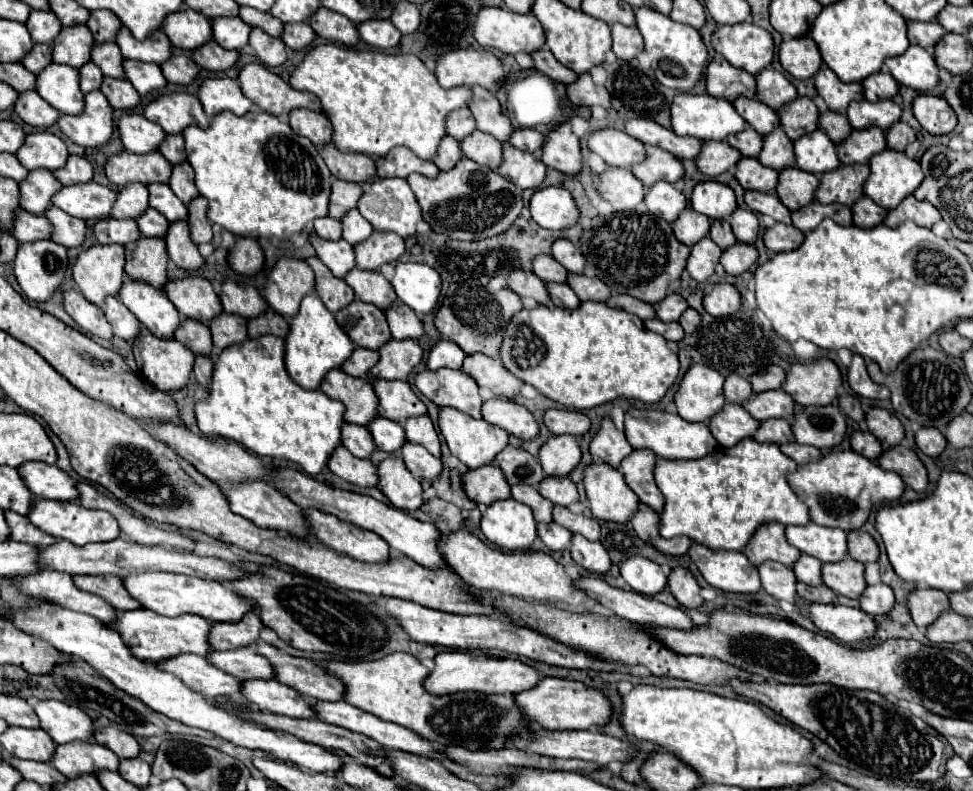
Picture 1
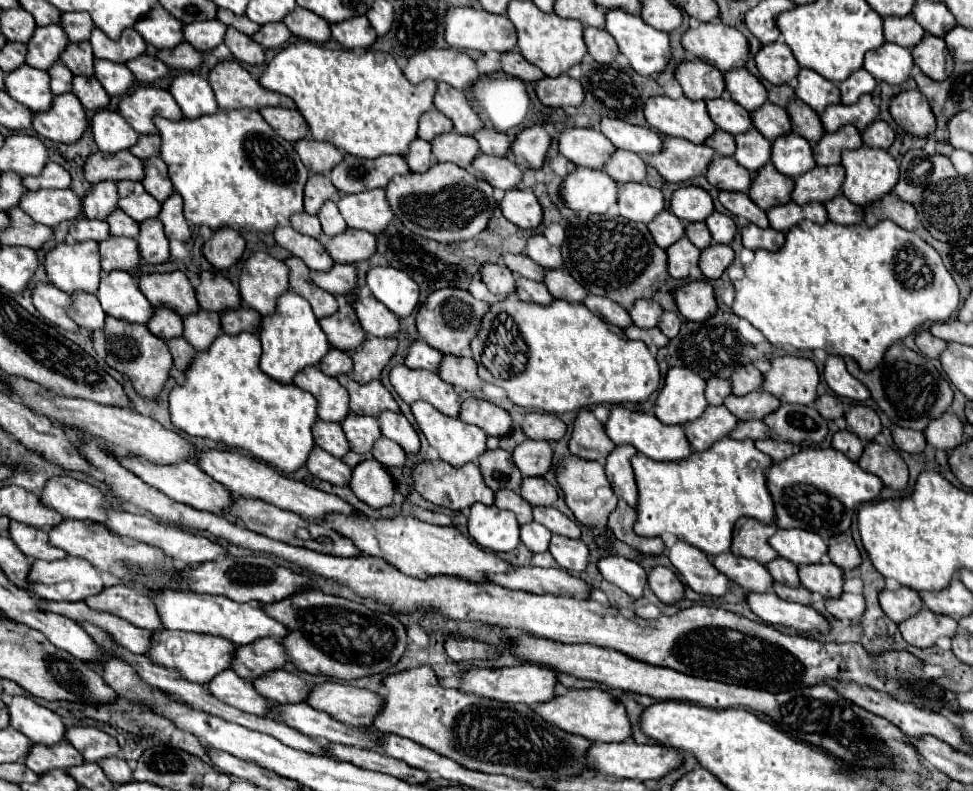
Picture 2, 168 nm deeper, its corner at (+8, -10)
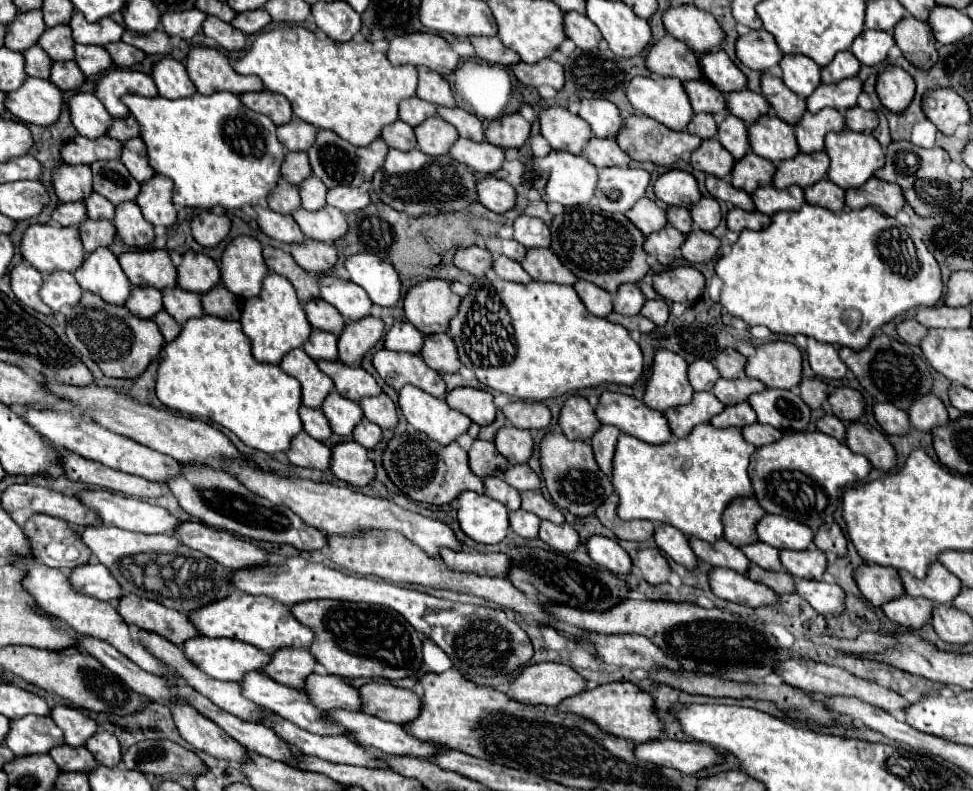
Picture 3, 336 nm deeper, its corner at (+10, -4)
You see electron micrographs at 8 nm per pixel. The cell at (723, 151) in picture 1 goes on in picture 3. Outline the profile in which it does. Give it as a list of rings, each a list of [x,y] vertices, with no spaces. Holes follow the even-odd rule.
[[[634,113],[634,115],[622,115],[622,125],[618,129],[616,143],[634,161],[650,161],[650,163],[656,163],[656,165],[670,167],[684,153],[690,153],[690,151],[698,149],[698,145],[702,143],[702,139],[696,137],[696,135],[692,135],[692,133],[688,133],[688,131],[672,131],[672,129],[666,129],[664,125],[652,121],[650,117],[642,115],[642,113]]]

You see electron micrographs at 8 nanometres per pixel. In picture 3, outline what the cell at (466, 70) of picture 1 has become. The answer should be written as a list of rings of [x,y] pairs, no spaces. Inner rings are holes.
[[[434,33],[398,35],[390,41],[386,57],[392,65],[424,65],[442,77],[452,73],[460,63],[460,57],[448,47],[446,39]]]

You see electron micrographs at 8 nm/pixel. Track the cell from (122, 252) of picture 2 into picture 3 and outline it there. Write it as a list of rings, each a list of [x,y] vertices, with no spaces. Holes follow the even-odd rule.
[[[84,219],[78,225],[78,231],[80,231],[82,245],[88,253],[92,253],[98,247],[108,247],[116,237],[116,229],[112,229],[110,221],[92,221],[92,219],[86,221]]]

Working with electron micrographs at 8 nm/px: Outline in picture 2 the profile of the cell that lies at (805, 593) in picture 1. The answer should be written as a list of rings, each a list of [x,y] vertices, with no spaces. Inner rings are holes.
[[[774,583],[774,593],[780,597],[780,599],[786,599],[786,601],[794,601],[794,603],[800,603],[800,605],[810,605],[810,591],[804,589],[804,587],[786,587],[786,585],[780,585],[780,583]]]

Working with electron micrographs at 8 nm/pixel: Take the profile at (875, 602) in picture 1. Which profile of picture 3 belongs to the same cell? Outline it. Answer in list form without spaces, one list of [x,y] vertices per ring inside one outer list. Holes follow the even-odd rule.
[[[796,579],[796,595],[808,601],[818,613],[838,613],[844,609],[844,591],[836,583]]]

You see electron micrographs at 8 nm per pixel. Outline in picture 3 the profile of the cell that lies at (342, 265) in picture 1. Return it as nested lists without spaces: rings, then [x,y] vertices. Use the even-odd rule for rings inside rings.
[[[254,205],[254,211],[256,211],[256,221],[260,225],[260,229],[276,239],[276,241],[282,241],[282,243],[300,243],[304,241],[304,235],[300,233],[300,227],[296,225],[296,221],[290,217],[290,215],[282,215],[282,213],[276,213],[268,207],[262,207],[262,205]]]

